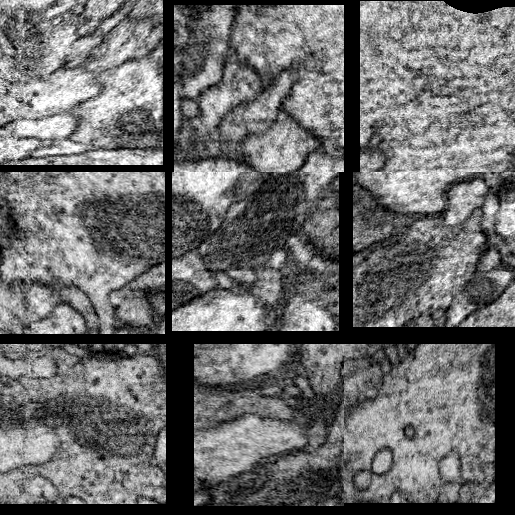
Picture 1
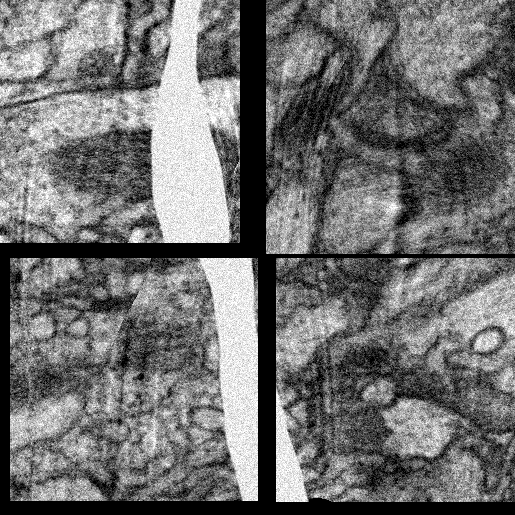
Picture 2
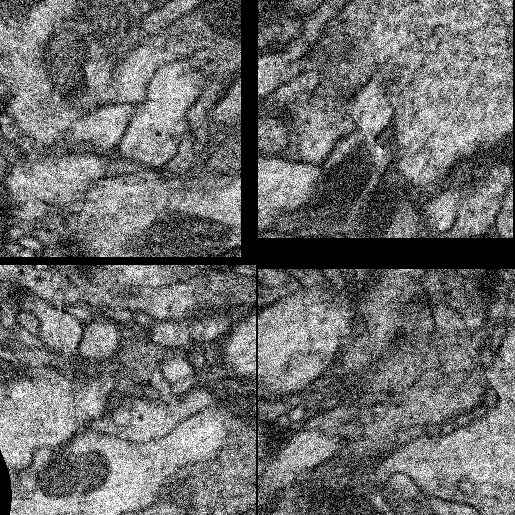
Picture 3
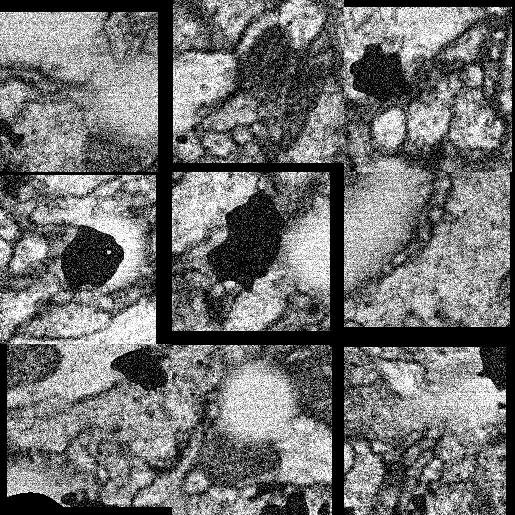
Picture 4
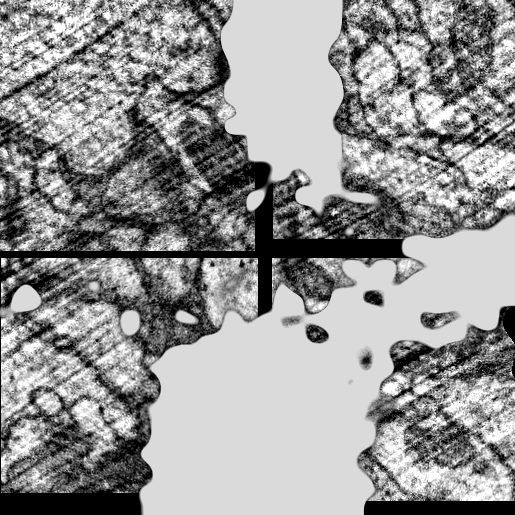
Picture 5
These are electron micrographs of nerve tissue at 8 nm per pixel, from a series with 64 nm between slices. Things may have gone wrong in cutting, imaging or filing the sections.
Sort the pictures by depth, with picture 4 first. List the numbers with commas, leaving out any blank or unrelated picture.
4, 3, 5, 2, 1

